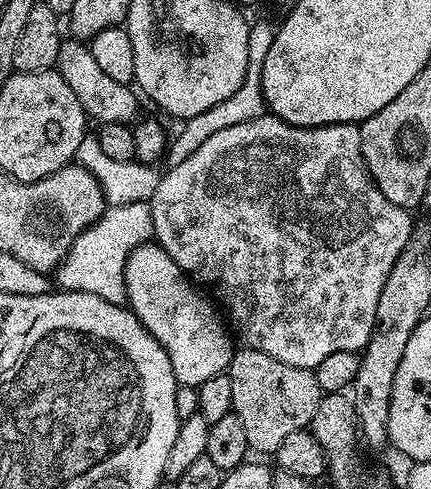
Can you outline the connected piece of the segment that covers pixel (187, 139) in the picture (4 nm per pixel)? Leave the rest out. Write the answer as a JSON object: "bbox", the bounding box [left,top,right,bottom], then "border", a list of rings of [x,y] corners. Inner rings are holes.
{"bbox":[165,21,276,165],"border":[[[254,21],[249,30],[249,66],[245,70],[245,78],[241,82],[241,86],[237,86],[237,91],[229,94],[229,98],[225,98],[225,102],[217,102],[217,106],[209,106],[209,110],[205,110],[205,114],[197,114],[193,118],[182,121],[179,133],[172,135],[169,140],[169,147],[165,157],[168,165],[177,162],[185,162],[185,158],[189,158],[189,154],[193,154],[193,150],[197,150],[197,146],[201,146],[201,142],[213,138],[213,134],[217,134],[217,130],[226,130],[229,126],[237,126],[241,122],[249,122],[253,118],[264,115],[265,101],[263,99],[263,87],[261,86],[261,70],[265,66],[265,58],[269,55],[269,46],[273,46],[273,38],[275,37],[276,25],[266,24],[265,21]]]}

